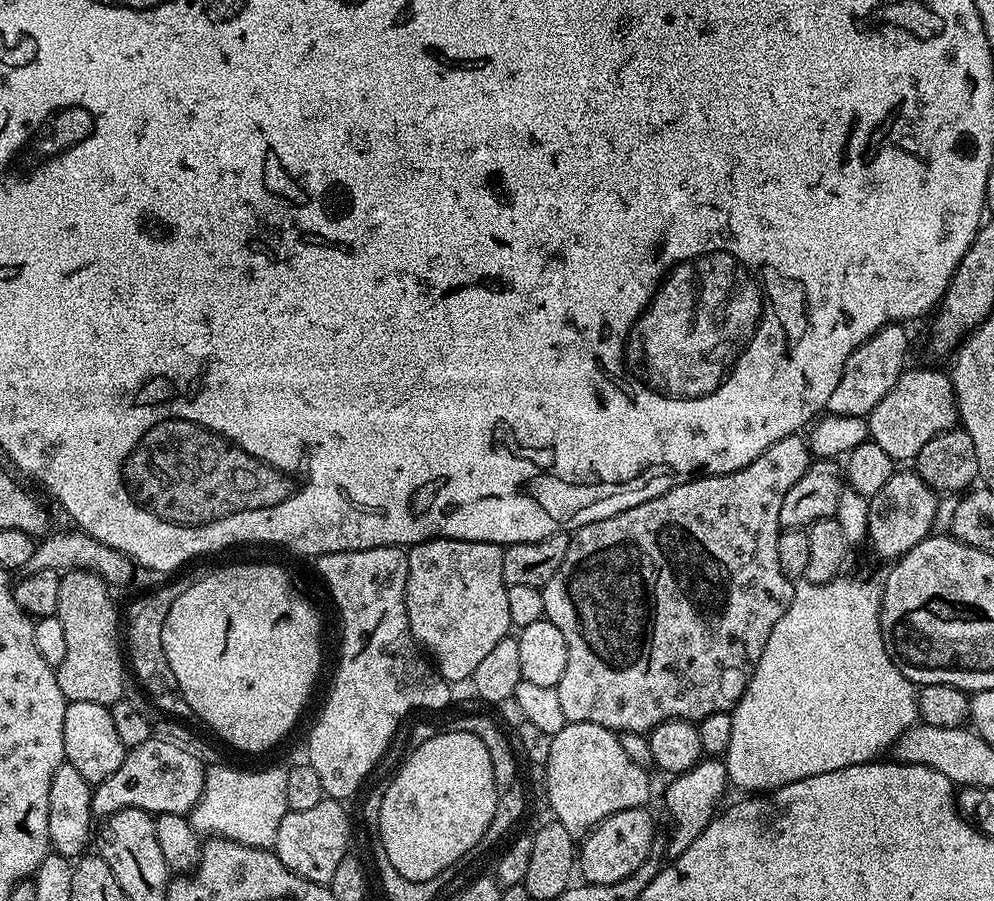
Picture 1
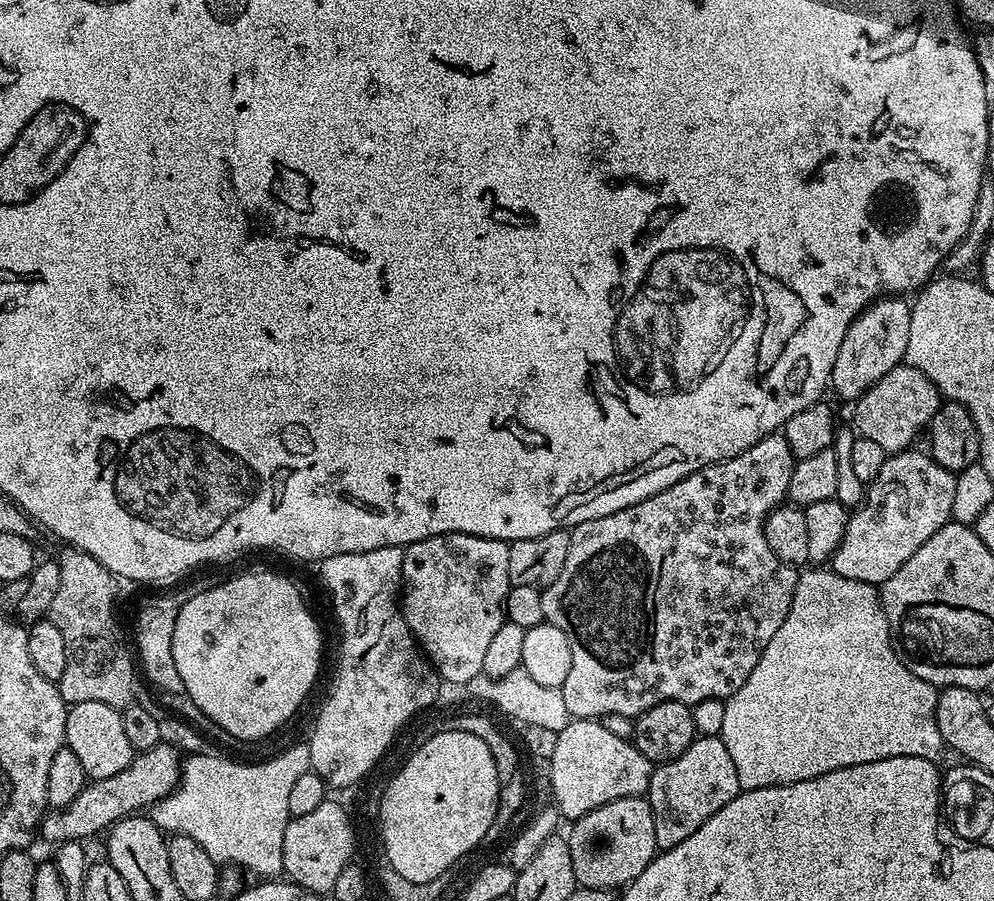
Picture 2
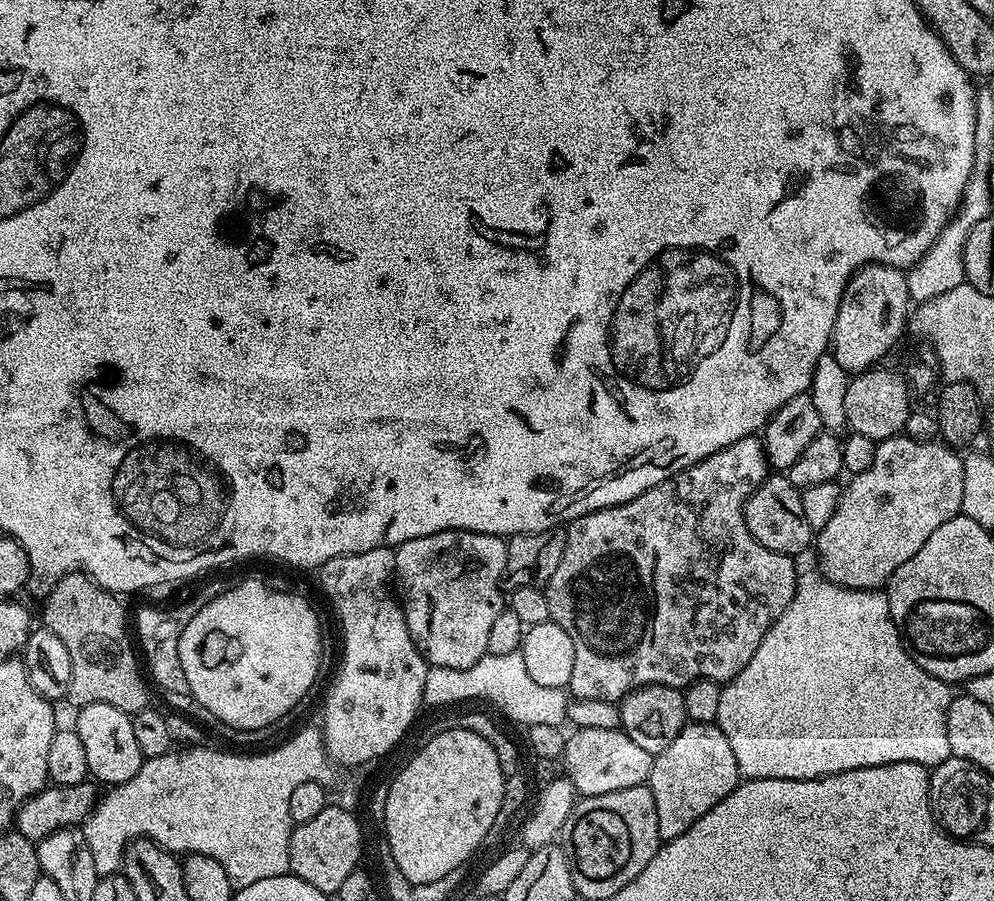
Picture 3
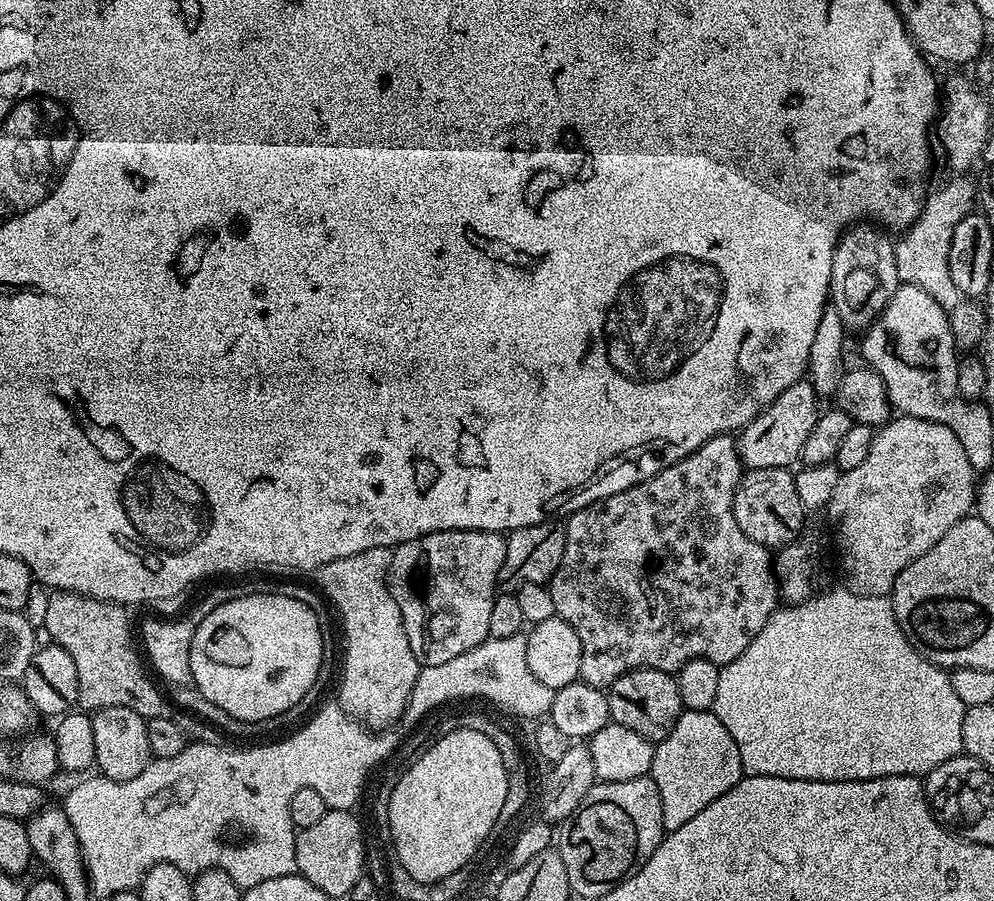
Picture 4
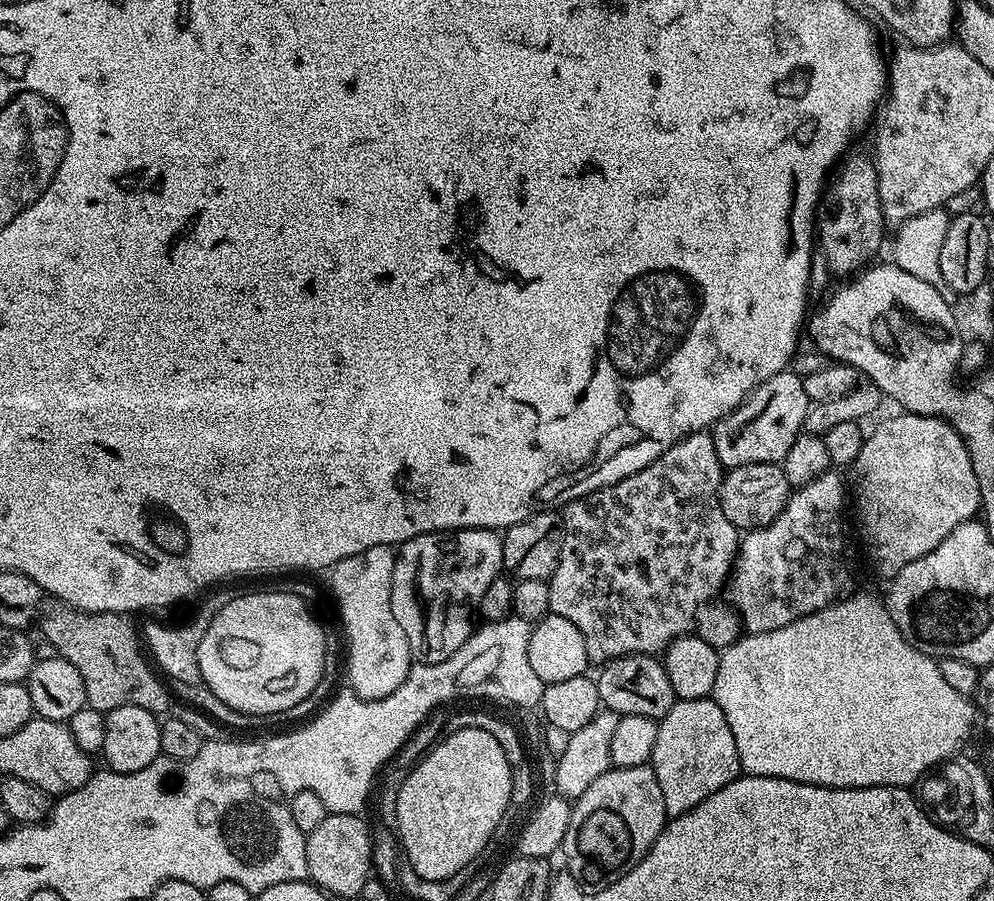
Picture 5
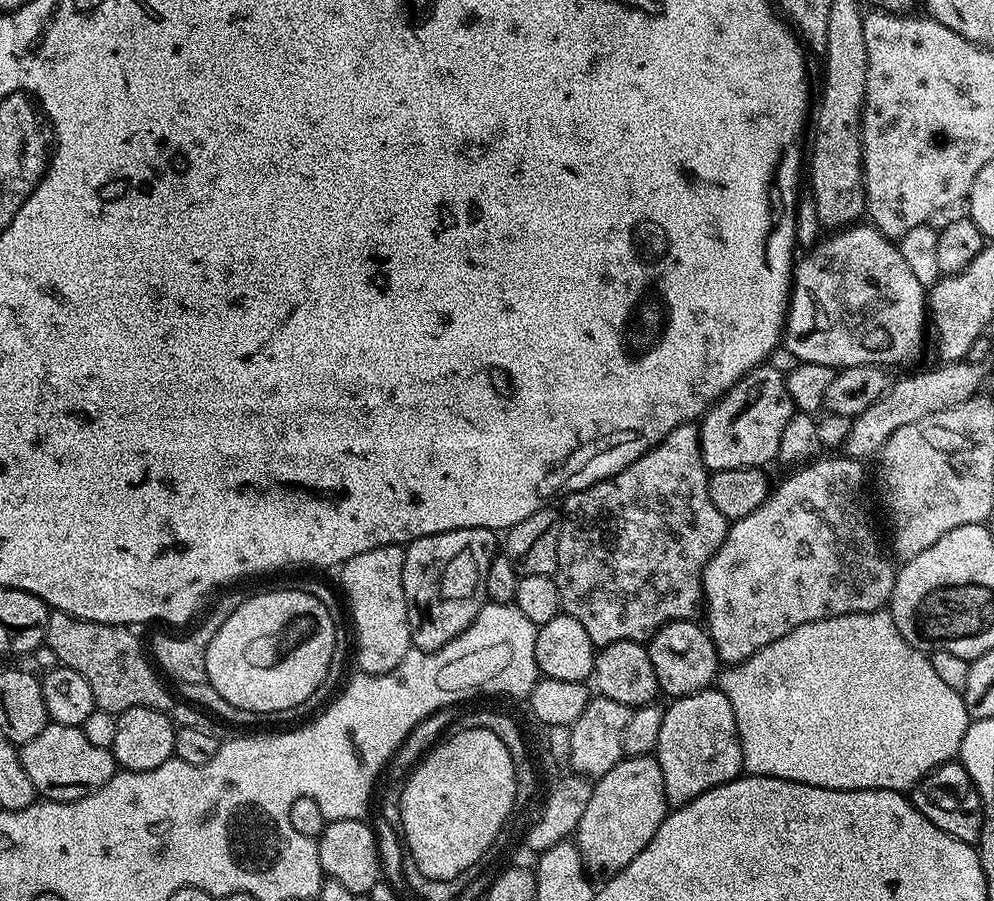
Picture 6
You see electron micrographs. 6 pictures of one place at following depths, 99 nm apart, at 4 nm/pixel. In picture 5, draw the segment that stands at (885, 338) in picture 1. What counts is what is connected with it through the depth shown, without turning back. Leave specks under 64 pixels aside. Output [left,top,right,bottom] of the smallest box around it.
[818,152,886,274]

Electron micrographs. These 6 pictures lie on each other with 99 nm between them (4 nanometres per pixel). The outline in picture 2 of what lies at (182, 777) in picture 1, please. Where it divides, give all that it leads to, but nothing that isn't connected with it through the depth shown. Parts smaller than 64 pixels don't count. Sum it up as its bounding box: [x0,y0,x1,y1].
[38,744,181,846]

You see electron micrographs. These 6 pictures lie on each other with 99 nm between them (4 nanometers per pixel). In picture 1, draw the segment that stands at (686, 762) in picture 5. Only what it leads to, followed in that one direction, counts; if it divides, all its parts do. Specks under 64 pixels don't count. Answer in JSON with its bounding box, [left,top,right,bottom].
[664,758,730,857]

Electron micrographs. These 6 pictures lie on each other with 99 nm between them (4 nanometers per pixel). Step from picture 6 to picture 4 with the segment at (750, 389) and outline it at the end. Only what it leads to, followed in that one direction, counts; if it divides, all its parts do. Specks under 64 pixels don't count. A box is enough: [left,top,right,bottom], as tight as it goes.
[736,378,822,469]

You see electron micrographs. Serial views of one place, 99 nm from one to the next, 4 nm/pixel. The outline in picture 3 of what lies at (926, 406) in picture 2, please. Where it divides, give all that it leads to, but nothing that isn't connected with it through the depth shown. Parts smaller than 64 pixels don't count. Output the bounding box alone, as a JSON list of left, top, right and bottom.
[846,366,913,442]

